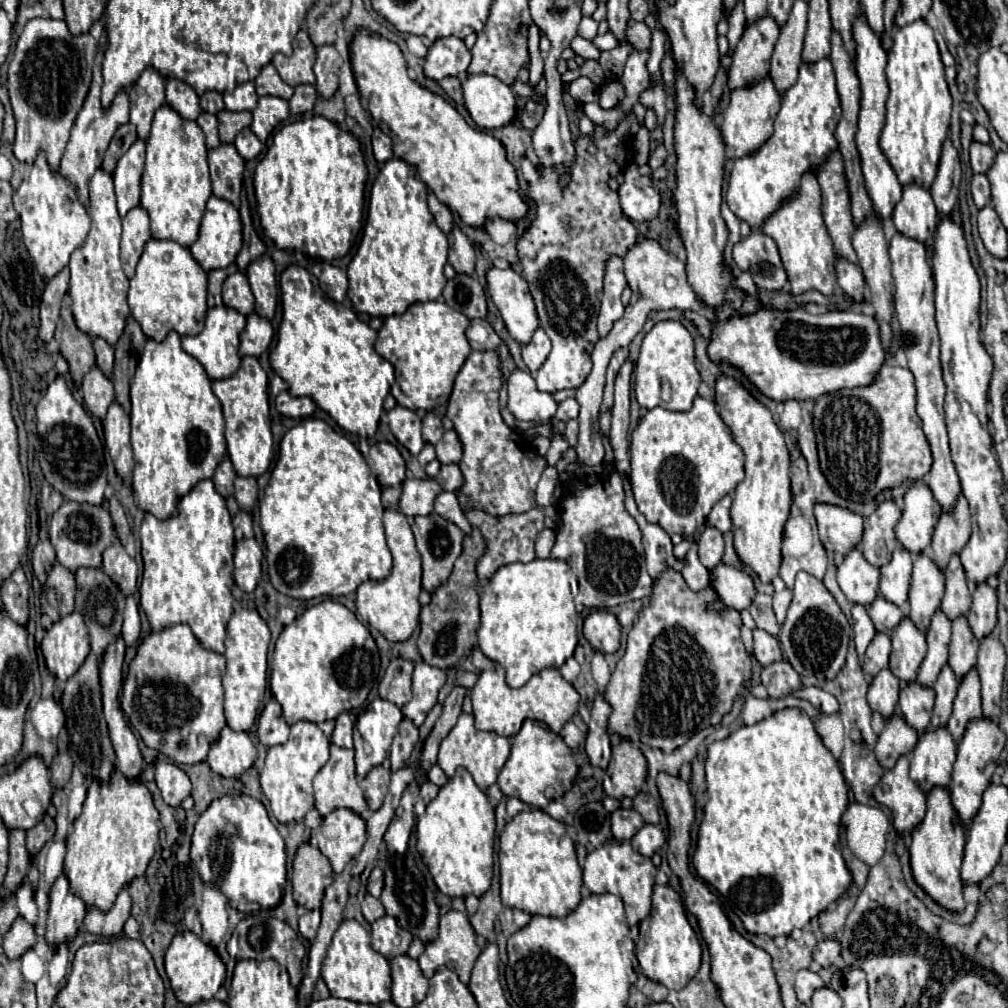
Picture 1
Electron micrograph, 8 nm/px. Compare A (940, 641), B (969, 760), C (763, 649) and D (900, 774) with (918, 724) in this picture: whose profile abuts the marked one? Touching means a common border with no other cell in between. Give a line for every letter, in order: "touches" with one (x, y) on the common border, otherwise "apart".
A: touches (923, 684)
B: apart
C: apart
D: apart

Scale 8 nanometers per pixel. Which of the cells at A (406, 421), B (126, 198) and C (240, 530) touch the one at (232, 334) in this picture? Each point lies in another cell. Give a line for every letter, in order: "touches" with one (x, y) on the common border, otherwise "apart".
A: apart
B: apart
C: apart

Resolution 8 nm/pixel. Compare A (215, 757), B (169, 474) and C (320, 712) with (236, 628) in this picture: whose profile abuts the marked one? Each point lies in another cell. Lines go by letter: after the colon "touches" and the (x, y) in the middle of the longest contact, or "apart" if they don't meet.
A: touches (237, 731)
B: apart
C: touches (267, 679)

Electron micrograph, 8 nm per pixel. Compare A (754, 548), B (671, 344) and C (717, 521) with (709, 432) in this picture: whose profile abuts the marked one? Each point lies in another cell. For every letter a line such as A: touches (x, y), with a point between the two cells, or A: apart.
A: touches (737, 445)
B: touches (672, 409)
C: touches (715, 503)

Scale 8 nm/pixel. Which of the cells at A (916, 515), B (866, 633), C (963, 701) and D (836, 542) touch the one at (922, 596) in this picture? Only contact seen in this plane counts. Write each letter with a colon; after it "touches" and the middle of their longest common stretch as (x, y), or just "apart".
A: touches (921, 553)
B: apart
C: apart
D: apart

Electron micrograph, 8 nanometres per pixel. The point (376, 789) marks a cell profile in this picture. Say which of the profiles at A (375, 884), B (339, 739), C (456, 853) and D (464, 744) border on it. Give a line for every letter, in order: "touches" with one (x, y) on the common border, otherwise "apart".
A: apart
B: apart
C: apart
D: apart

